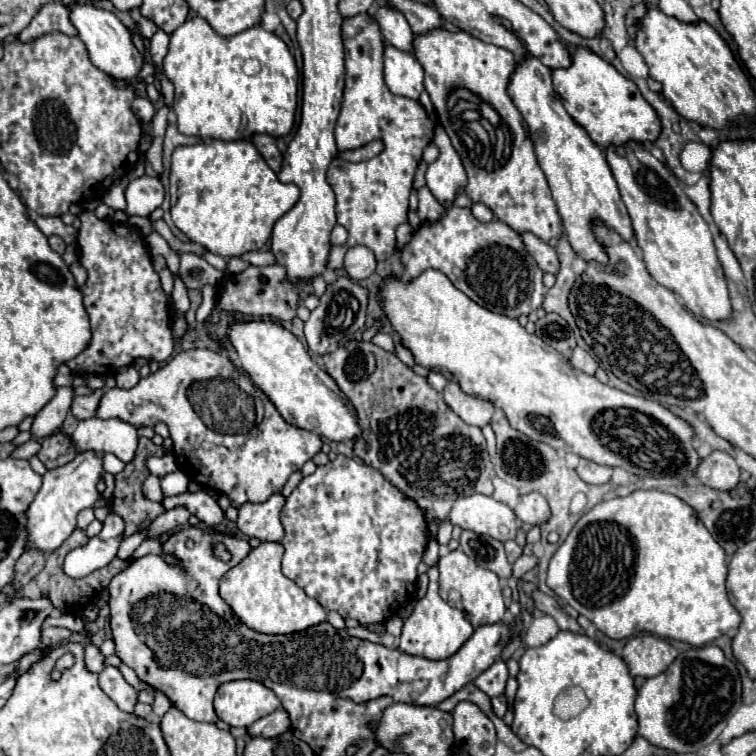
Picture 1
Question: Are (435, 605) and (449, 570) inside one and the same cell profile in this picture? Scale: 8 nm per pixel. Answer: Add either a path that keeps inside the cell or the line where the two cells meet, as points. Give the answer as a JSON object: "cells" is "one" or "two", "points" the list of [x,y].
{"cells":"two","points":[[437,566],[439,571],[439,592],[442,599],[464,611],[475,628]]}

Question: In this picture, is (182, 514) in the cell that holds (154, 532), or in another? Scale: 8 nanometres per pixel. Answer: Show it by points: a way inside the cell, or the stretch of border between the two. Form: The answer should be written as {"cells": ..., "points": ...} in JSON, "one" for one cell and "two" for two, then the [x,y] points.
{"cells":"one","points":[[171,517]]}

